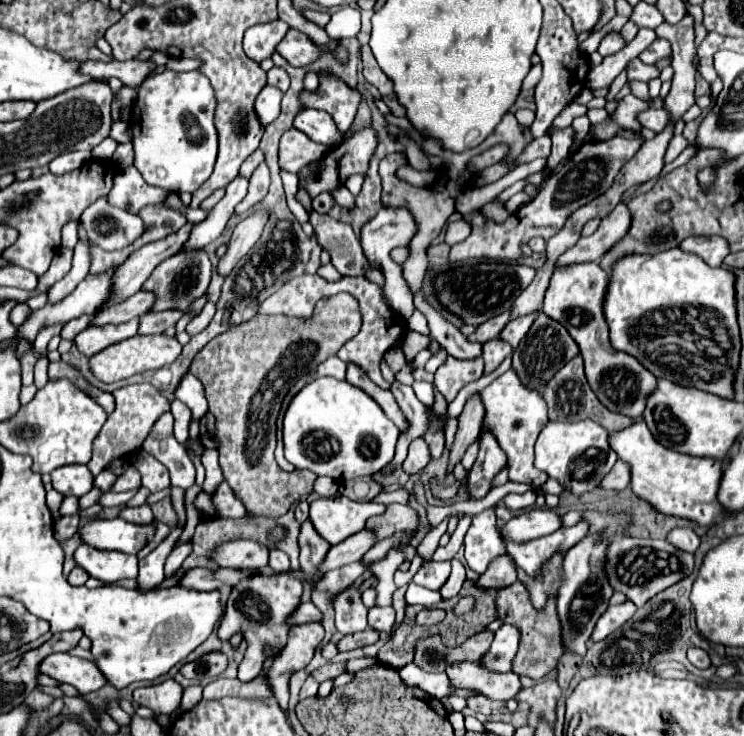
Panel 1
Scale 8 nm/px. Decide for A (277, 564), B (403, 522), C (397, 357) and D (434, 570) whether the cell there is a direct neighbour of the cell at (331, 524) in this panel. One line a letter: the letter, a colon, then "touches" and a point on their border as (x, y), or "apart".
A: apart
B: touches (376, 515)
C: apart
D: apart

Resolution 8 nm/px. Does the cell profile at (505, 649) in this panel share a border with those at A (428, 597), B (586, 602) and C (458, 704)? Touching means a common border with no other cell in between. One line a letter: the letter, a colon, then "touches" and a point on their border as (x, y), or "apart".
A: apart
B: apart
C: apart

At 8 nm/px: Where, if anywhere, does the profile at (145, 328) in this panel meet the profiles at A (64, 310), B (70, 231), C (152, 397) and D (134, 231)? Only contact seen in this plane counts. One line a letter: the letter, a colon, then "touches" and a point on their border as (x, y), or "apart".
A: apart
B: apart
C: apart
D: apart

